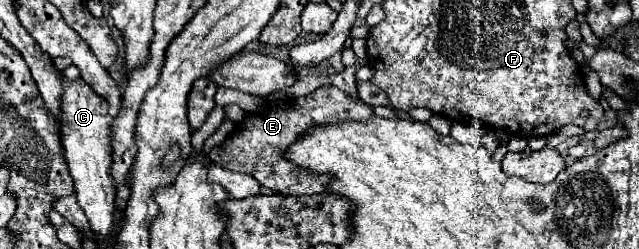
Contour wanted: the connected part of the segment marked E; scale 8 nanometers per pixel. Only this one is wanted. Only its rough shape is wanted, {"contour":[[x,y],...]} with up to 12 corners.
{"contour":[[322,85],[264,101],[210,153],[282,195],[328,191],[330,173],[284,159],[318,125],[374,119]]}

